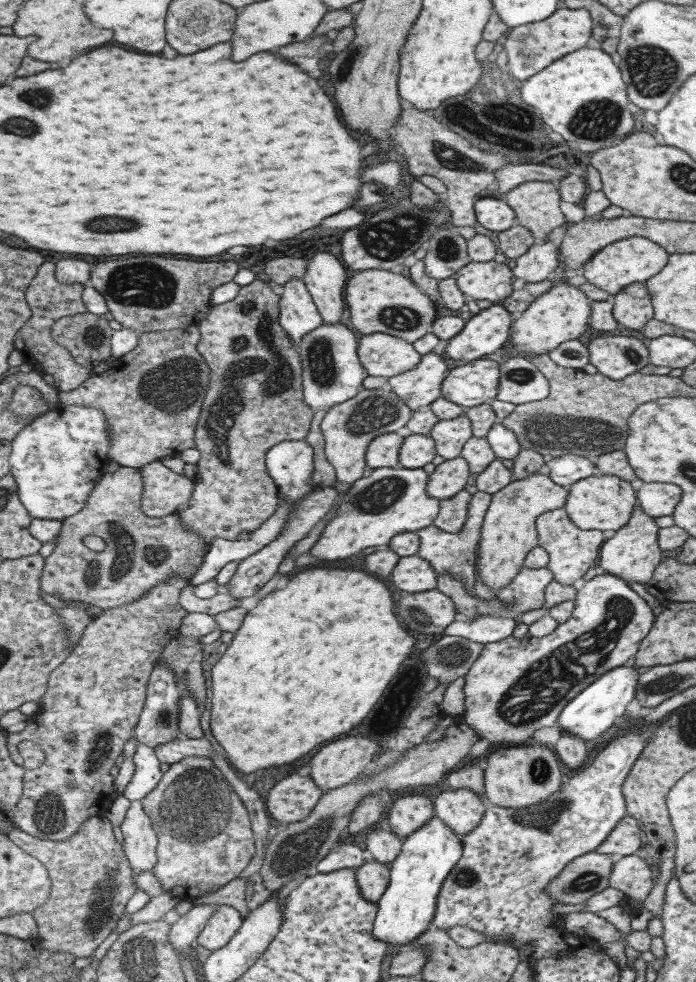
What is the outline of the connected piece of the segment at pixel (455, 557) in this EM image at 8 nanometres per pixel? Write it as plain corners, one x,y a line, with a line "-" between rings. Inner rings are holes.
478,491
470,496
467,518
459,533
447,533
431,525
416,532
419,541
416,556
423,558
436,572
437,576
451,575
452,577
460,578
466,586
466,591
472,597
476,597
473,593
474,548
479,540
479,529
481,529
481,522
490,504
490,500
491,496

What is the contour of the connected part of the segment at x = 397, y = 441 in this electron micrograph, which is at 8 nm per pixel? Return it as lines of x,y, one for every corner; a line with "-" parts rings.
396,432
385,433
369,441
364,461
371,469
395,467
398,450
404,437

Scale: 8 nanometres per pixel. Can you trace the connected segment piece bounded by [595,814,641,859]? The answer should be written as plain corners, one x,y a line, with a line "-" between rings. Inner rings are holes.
626,814
597,846
595,852
609,853
616,859
631,855
639,848
639,836
641,836
639,822

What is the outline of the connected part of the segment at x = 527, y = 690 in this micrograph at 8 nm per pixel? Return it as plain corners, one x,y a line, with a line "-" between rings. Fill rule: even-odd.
611,573
595,575
590,581
579,583
573,601
574,607
569,618
567,618
565,622
557,624
555,630
547,636
535,638
526,635
517,639
511,634
511,636
508,636
503,640
488,642
484,645
481,654
475,659
475,662
473,662
470,669
463,676
465,682
463,685
465,708
463,713
459,716
461,721
466,725
469,725
478,734
478,740
482,738
483,740
488,740
491,746
504,744
502,747
529,744
535,730
545,728
545,726
556,725
558,714
560,713
560,710
564,708
565,703
569,702
576,694
579,694
586,686
589,686
589,683
592,683
596,678
599,678
601,674
611,670
613,667
629,663
629,660
631,660
637,652
641,640
643,640
644,636
647,636
654,622
653,612
651,611
652,608
645,603
645,600
641,599
623,579
612,575

